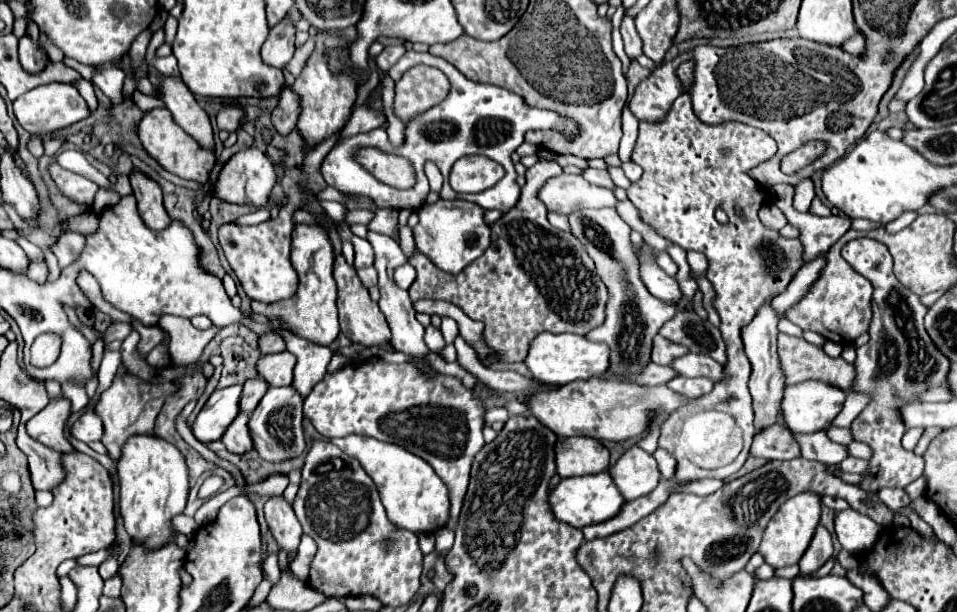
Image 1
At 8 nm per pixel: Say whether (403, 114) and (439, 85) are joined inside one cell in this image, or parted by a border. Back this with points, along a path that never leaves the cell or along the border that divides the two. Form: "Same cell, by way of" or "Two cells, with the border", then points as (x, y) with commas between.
Same cell, by way of (424, 104)

